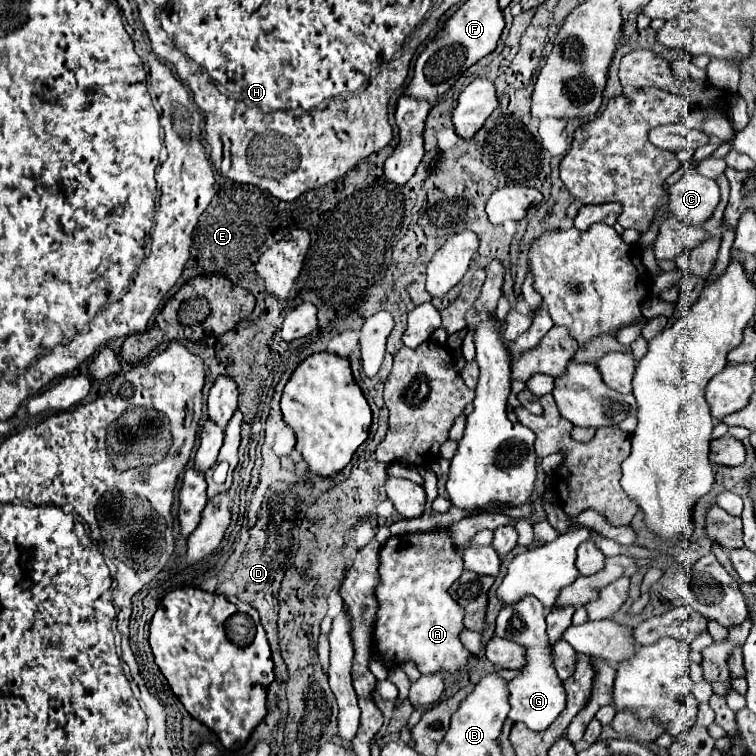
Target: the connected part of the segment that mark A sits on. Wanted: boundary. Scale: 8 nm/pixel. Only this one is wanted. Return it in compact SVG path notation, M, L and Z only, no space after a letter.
M442 527L428 533L408 533L390 537L382 549L380 549L380 565L378 575L380 583L376 585L376 623L372 633L372 653L378 655L386 669L398 667L402 663L414 663L416 669L422 675L434 675L434 673L460 673L466 665L472 653L462 645L460 633L466 629L462 619L466 615L464 607L452 599L448 593L450 585L462 575L462 557L458 555L458 547L452 543L450 529Z

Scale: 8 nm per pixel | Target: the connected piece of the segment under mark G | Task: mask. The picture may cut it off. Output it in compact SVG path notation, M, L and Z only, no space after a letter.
M526 595L512 605L504 605L496 617L496 635L504 637L504 639L512 639L516 643L522 643L528 649L528 659L522 669L522 675L518 675L516 679L512 679L508 683L508 689L510 689L508 719L514 723L522 721L532 731L548 729L548 725L560 715L560 711L564 709L564 703L566 703L562 681L558 679L556 671L552 667L552 647L546 637L546 621L544 621L546 613L548 611L534 595Z

